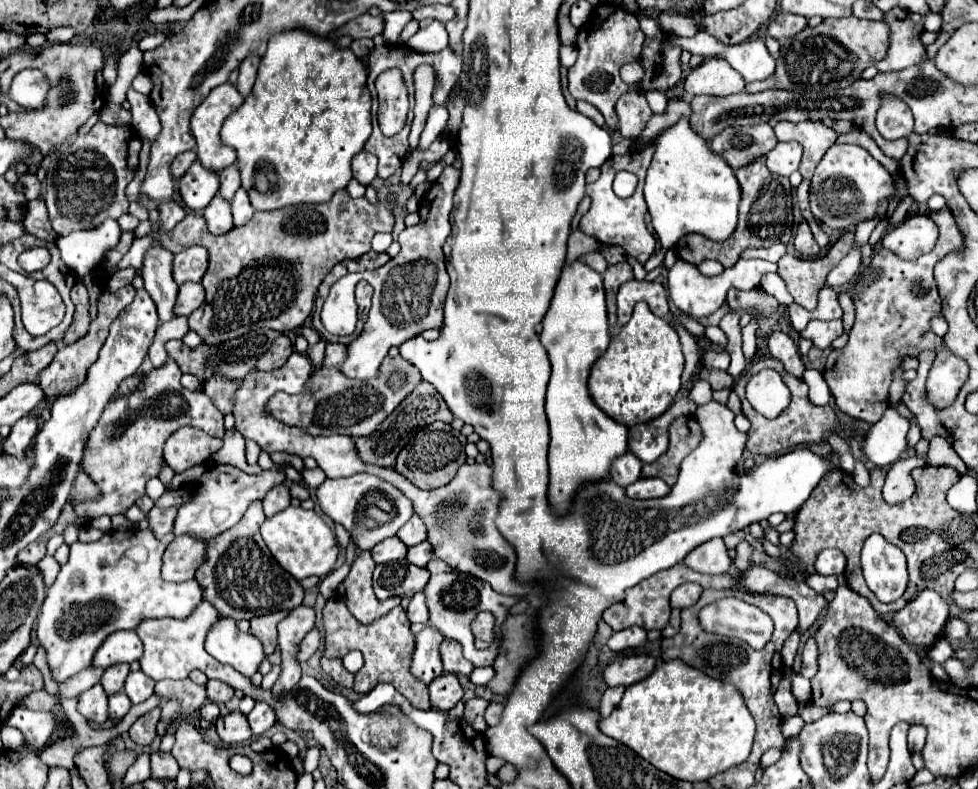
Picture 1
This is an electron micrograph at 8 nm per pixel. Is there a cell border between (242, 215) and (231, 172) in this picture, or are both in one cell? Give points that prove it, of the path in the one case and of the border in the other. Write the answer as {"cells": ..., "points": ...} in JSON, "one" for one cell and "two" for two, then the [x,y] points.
{"cells":"two","points":[[231,202],[231,200],[234,198],[234,195],[236,194],[236,191],[238,191],[239,188],[241,188]]}

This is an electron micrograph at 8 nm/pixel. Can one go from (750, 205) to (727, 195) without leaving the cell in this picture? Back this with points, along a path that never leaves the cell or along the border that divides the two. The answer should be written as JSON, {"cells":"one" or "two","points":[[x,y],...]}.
{"cells":"two","points":[[728,239],[736,230],[739,221],[741,191],[740,184],[736,179],[735,170]]}

